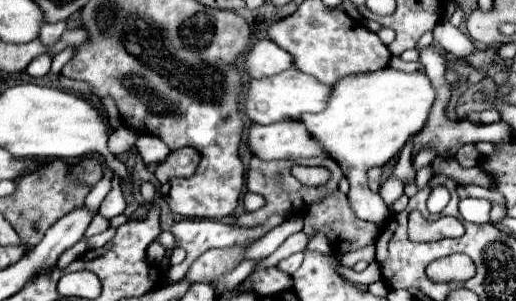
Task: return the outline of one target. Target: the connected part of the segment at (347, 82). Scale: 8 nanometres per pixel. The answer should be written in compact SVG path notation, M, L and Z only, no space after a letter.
M383 68L377 72L343 76L331 90L327 108L319 114L303 114L301 122L305 124L311 138L315 138L323 152L333 158L349 180L349 206L355 210L357 218L381 224L387 220L389 212L383 198L369 190L367 170L387 164L403 144L415 136L431 110L435 100L435 90L423 72L405 74L393 68Z

